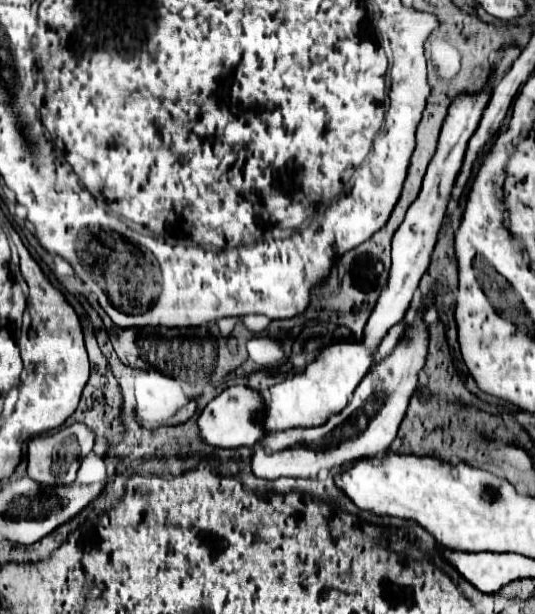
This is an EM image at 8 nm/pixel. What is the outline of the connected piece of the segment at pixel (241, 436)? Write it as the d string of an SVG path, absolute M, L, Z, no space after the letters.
M234 385L224 389L218 397L214 397L200 413L196 425L198 425L198 433L200 439L210 445L210 447L240 447L240 445L254 445L254 441L258 441L264 431L258 429L258 425L254 425L254 417L262 413L262 395L252 391L250 387L244 385Z

